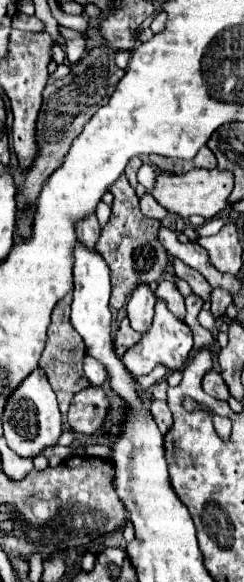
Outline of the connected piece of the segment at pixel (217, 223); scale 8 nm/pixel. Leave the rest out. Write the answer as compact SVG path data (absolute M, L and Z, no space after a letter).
M214 218L201 227L196 228L196 231L200 237L208 237L217 234L223 226L224 221L221 218Z

